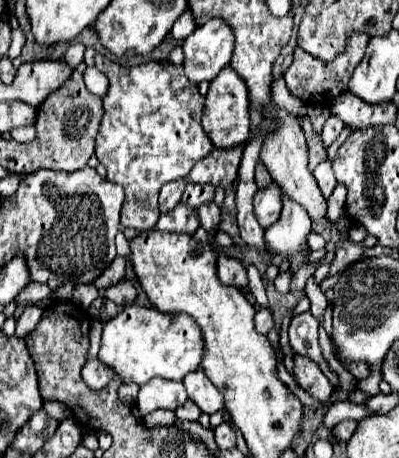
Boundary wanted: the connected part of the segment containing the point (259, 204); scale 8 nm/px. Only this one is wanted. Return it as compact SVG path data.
M271 182L267 188L257 190L255 194L255 214L261 224L261 228L269 228L275 224L283 210L283 192L279 184Z

